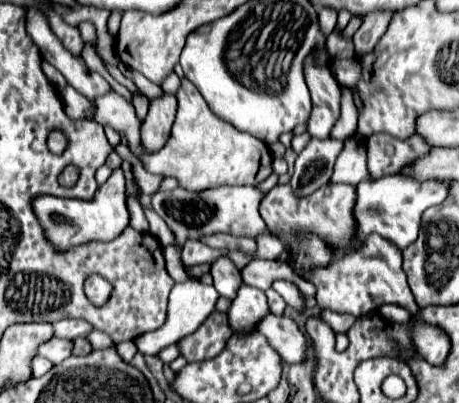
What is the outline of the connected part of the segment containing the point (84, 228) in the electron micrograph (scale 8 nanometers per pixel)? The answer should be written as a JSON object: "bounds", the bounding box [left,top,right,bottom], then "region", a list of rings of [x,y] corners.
{"bounds":[33,169,129,253],"region":[[[115,169],[113,175],[103,185],[99,185],[93,199],[85,201],[55,195],[37,195],[33,199],[33,211],[43,225],[47,241],[55,247],[57,253],[63,253],[63,249],[73,249],[89,241],[111,241],[121,235],[123,229],[129,225],[129,211],[125,199],[125,177],[121,169]]]}

